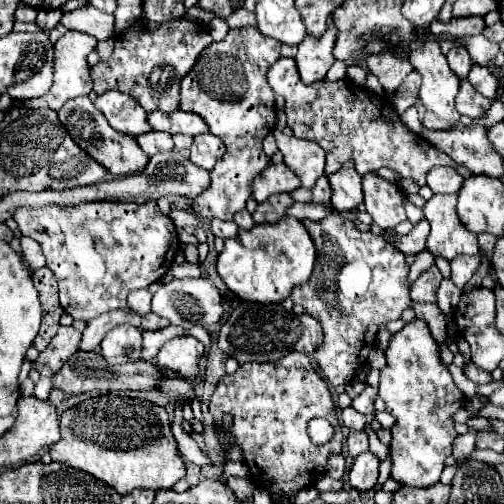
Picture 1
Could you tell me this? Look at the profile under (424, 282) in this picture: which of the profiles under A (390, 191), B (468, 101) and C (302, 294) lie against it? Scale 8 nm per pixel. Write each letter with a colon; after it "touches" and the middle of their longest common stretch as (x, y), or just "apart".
A: apart
B: apart
C: touches (409, 294)

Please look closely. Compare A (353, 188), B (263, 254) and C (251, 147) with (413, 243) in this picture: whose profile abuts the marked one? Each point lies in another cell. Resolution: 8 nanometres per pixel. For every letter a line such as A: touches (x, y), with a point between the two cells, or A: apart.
A: apart
B: apart
C: apart

